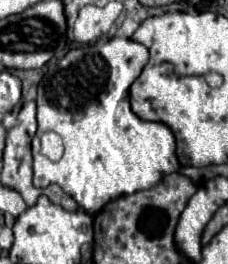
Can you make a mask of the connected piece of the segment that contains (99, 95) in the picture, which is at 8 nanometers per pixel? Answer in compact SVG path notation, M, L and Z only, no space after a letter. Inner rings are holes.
M110 38L98 44L86 44L72 48L56 66L52 66L42 82L38 84L38 132L32 140L34 156L34 186L44 188L58 184L68 192L88 214L98 212L108 200L122 194L132 194L144 188L152 188L162 176L178 172L180 164L176 158L176 140L172 130L162 122L148 122L138 118L130 108L128 88L140 76L148 62L148 48L132 38ZM44 132L56 132L64 142L64 156L58 162L48 160L40 154L40 136Z

